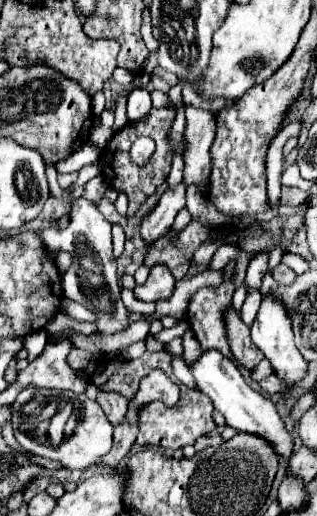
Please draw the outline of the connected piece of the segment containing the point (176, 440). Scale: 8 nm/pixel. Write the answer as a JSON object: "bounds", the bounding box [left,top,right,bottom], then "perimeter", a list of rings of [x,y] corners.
{"bounds":[138,384,216,448],"perimeter":[[[184,384],[180,386],[180,400],[174,408],[162,406],[162,402],[150,402],[138,410],[138,440],[140,446],[162,446],[162,448],[184,448],[186,444],[194,444],[198,436],[210,434],[216,426],[212,422],[212,402],[206,394],[198,394],[198,390],[190,390]]]}

